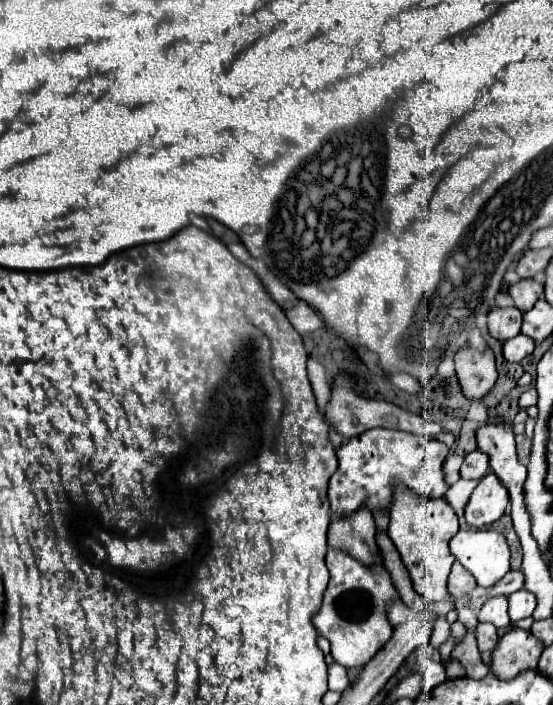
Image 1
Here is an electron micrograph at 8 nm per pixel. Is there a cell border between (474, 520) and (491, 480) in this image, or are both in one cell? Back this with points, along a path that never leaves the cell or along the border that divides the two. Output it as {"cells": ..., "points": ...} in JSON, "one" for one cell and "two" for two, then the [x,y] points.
{"cells":"one","points":[[469,516]]}

